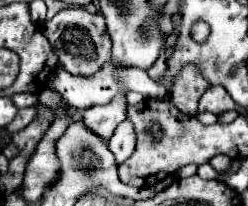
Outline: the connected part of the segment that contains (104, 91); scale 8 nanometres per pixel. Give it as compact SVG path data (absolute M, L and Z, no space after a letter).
M114 60L106 62L106 66L102 66L102 70L98 70L98 74L92 74L90 78L86 78L86 76L73 76L58 67L48 77L46 87L60 92L62 98L64 98L66 102L70 102L70 106L76 108L78 112L84 112L84 110L90 108L90 106L98 106L98 104L112 102L118 94L128 92L128 90L136 90L136 92L140 92L144 98L166 98L166 96L168 96L166 90L164 90L162 86L158 86L152 78L148 78L148 74L146 74L144 70L138 70L138 68L134 68L134 66L124 68L124 66L114 64Z

